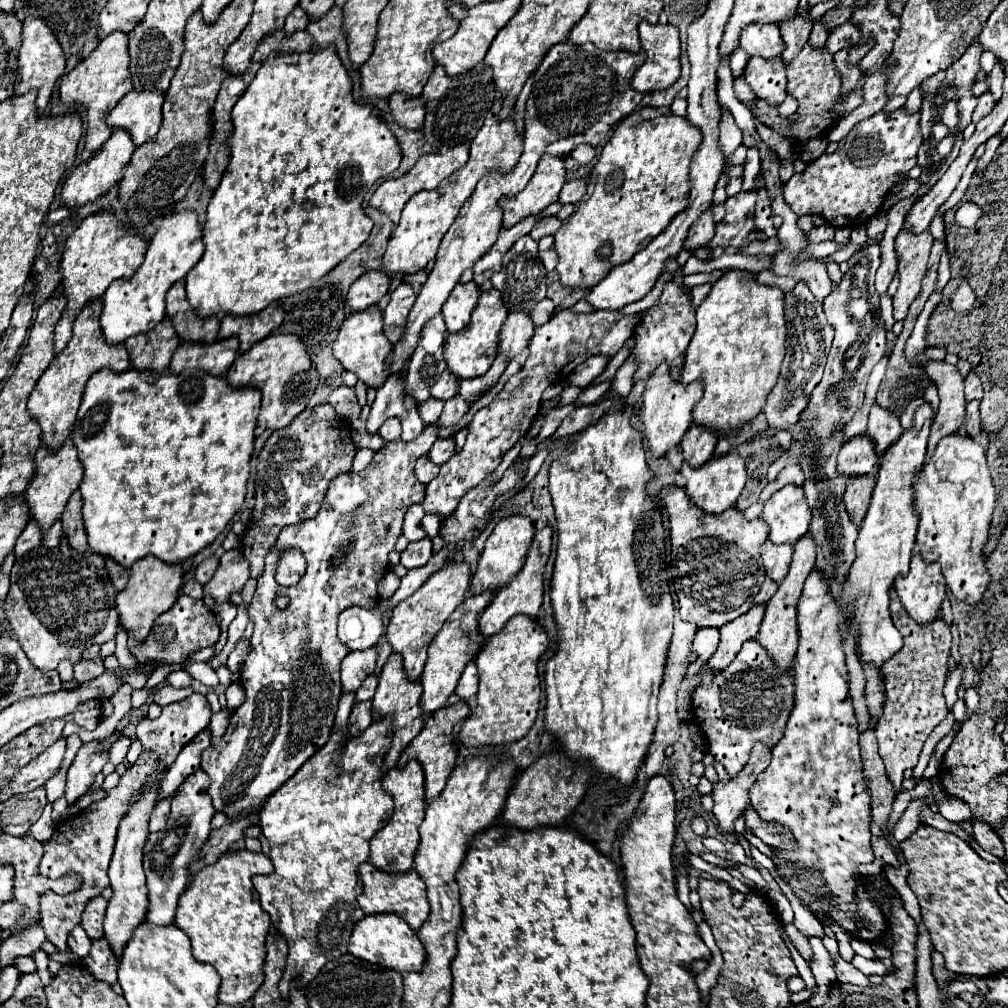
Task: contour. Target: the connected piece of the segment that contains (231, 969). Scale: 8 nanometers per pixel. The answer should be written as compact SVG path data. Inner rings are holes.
M237 850L223 854L217 864L199 872L179 898L175 924L191 938L193 958L211 964L221 976L219 1002L231 1006L251 1004L253 994L263 984L263 964L267 956L265 938L269 914L261 908L257 890L251 884L255 874L271 874L273 864L263 852Z

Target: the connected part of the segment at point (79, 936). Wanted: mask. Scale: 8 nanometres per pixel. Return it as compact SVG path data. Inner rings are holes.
M77 926L71 934L69 934L69 950L75 952L79 958L85 958L91 950L91 940L89 936L85 936L85 930L81 926Z

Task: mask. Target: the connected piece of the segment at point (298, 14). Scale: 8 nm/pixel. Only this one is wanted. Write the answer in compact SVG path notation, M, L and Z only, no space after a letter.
M297 6L297 8L287 16L285 32L287 32L287 34L293 34L293 32L297 32L297 30L305 30L309 22L311 22L311 20L309 20L307 12L305 12L301 6Z

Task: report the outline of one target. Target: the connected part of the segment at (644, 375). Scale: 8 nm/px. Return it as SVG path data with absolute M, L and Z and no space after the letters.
M667 282L665 290L661 294L661 300L643 314L643 320L635 328L635 334L633 334L633 338L637 340L637 346L633 348L631 358L639 360L639 368L635 372L635 382L647 380L661 362L669 362L671 376L679 378L683 362L685 362L685 352L687 352L687 346L689 346L693 334L695 334L695 308L689 304L689 290L685 286L677 286L675 282Z

